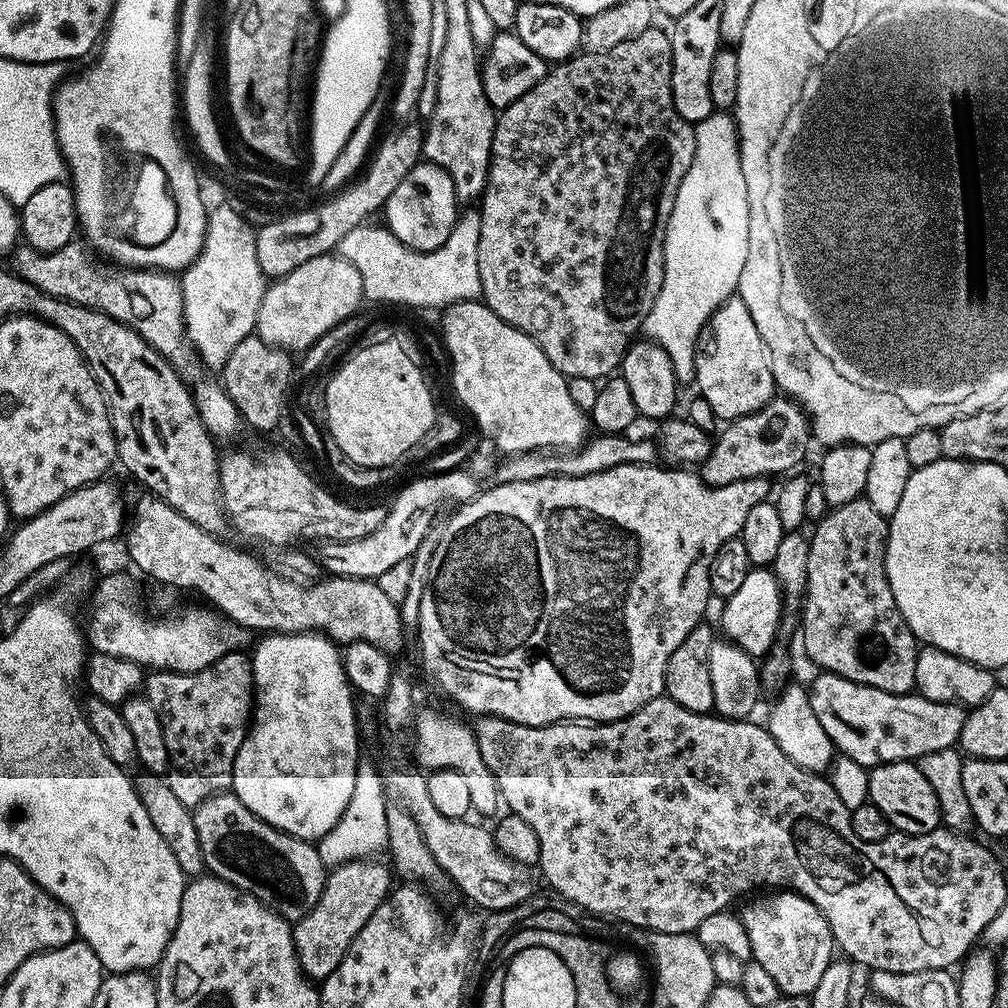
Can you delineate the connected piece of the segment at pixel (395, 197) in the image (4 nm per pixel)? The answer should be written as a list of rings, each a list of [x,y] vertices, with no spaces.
[[[421,162],[402,178],[398,190],[390,194],[382,209],[383,223],[406,246],[419,252],[429,252],[450,238],[458,219],[458,201],[450,174],[437,164]]]

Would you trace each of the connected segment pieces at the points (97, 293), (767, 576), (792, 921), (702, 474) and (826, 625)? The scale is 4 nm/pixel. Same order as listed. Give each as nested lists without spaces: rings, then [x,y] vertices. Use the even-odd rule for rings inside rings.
[[[79,243],[67,244],[62,246],[62,250],[53,252],[39,252],[27,246],[17,246],[10,253],[11,271],[30,282],[30,286],[38,286],[38,290],[46,294],[90,306],[118,322],[129,324],[146,343],[158,350],[158,354],[171,362],[172,369],[190,386],[192,401],[212,439],[217,442],[234,439],[242,429],[240,411],[224,393],[223,383],[200,380],[206,375],[206,369],[189,344],[184,329],[184,303],[179,279],[171,272],[151,268],[103,268],[99,264],[101,261],[83,243]]]
[[[753,566],[742,581],[741,588],[730,594],[723,604],[724,609],[720,612],[723,635],[754,658],[768,656],[777,643],[776,632],[781,631],[781,615],[784,611],[784,596],[773,569],[768,566]]]
[[[772,890],[752,899],[747,901],[749,904],[745,906],[744,912],[739,913],[740,921],[746,926],[746,934],[750,934],[752,959],[765,968],[770,978],[774,978],[783,995],[808,996],[814,990],[814,986],[818,986],[826,966],[834,958],[834,941],[826,918],[818,910],[818,906],[814,906],[814,902],[791,890]]]
[[[773,398],[762,410],[746,414],[731,421],[714,445],[704,463],[699,465],[698,475],[711,488],[730,486],[730,482],[742,482],[750,478],[772,478],[775,472],[788,474],[795,464],[804,460],[810,441],[810,421],[808,413],[791,398]]]
[[[866,499],[837,504],[823,516],[810,532],[809,576],[802,609],[804,652],[817,664],[817,669],[833,672],[850,682],[865,684],[890,694],[906,694],[916,687],[914,666],[918,666],[920,648],[886,578],[886,546],[888,545],[888,520],[870,506]]]

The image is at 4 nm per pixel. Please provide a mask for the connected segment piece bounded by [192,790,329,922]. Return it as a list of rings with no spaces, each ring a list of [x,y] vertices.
[[[231,790],[206,798],[194,809],[192,817],[194,830],[198,830],[198,846],[202,846],[204,866],[211,875],[230,882],[230,886],[238,886],[238,890],[250,893],[258,898],[258,902],[278,913],[283,920],[295,922],[314,910],[318,898],[322,898],[322,890],[329,874],[315,843],[300,840],[297,836],[270,826],[253,814]]]

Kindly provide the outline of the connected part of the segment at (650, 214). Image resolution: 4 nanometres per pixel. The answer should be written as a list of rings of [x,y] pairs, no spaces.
[[[659,26],[642,30],[642,34],[638,34],[638,38],[630,38],[626,42],[618,42],[618,46],[610,46],[610,50],[602,50],[601,52],[584,50],[573,56],[571,60],[559,61],[555,66],[549,67],[548,73],[544,75],[542,82],[538,82],[538,86],[534,86],[534,90],[526,90],[526,94],[522,94],[522,98],[518,98],[518,102],[506,106],[497,115],[494,142],[492,143],[492,161],[488,167],[488,181],[484,184],[484,195],[478,204],[480,214],[478,274],[480,275],[482,300],[483,303],[488,305],[490,310],[494,310],[494,314],[498,314],[498,318],[502,318],[502,322],[506,322],[510,326],[522,330],[530,338],[534,338],[534,342],[542,350],[542,354],[546,354],[546,358],[550,358],[550,362],[565,378],[590,378],[591,380],[600,382],[605,378],[611,377],[619,369],[620,363],[624,361],[624,355],[628,352],[632,341],[637,339],[638,333],[643,329],[646,314],[650,314],[650,310],[658,298],[658,290],[662,286],[666,226],[670,222],[670,214],[674,210],[678,186],[682,182],[686,170],[690,170],[690,162],[694,162],[695,153],[695,127],[686,118],[682,118],[682,114],[678,114],[678,110],[674,106],[674,94],[672,93],[672,37],[665,29],[663,32]]]

